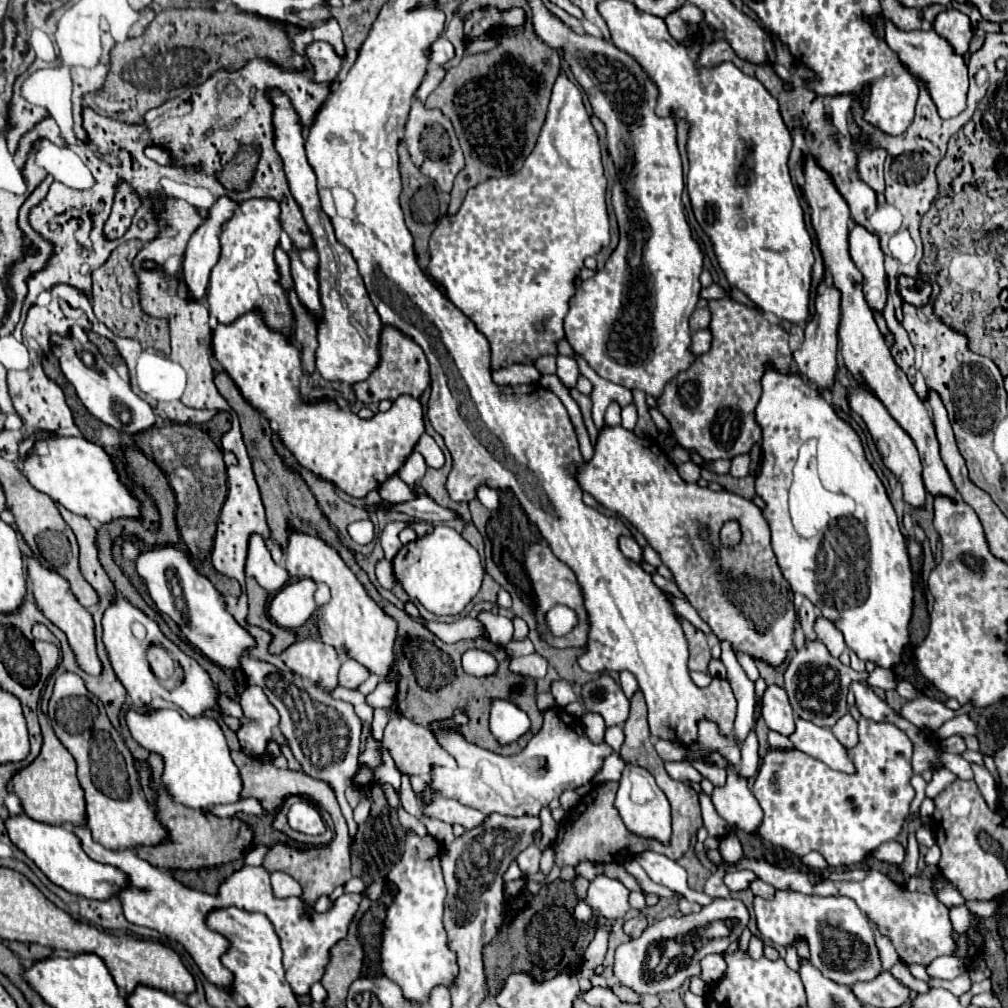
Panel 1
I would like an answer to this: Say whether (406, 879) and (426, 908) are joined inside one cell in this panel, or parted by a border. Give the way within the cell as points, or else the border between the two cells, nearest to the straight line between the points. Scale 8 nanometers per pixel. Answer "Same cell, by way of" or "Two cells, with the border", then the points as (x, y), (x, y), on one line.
Same cell, by way of (416, 892)

